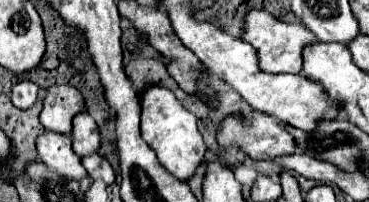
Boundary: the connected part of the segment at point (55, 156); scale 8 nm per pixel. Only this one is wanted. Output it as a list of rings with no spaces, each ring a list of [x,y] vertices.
[[[45,130],[37,138],[37,152],[39,152],[39,160],[47,168],[67,176],[69,180],[81,180],[87,176],[81,158],[71,148],[71,138],[65,134]]]

